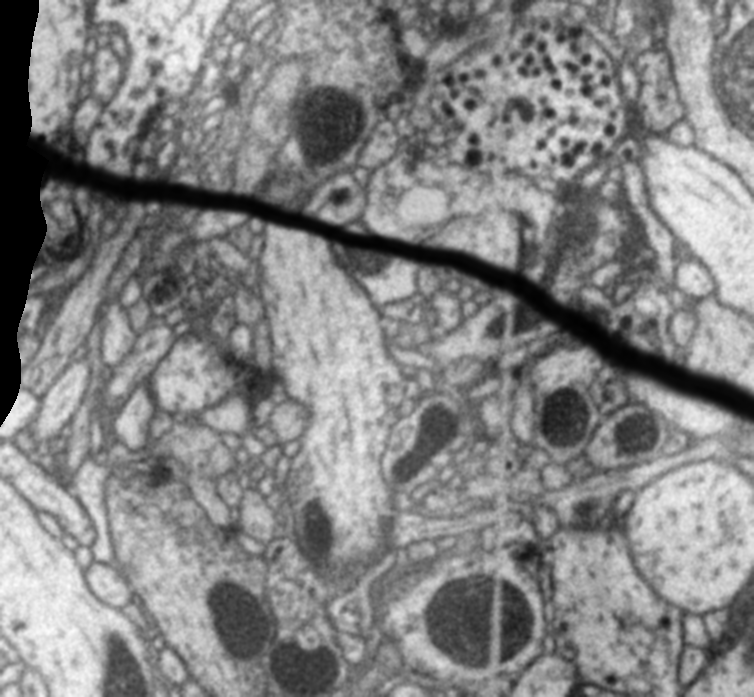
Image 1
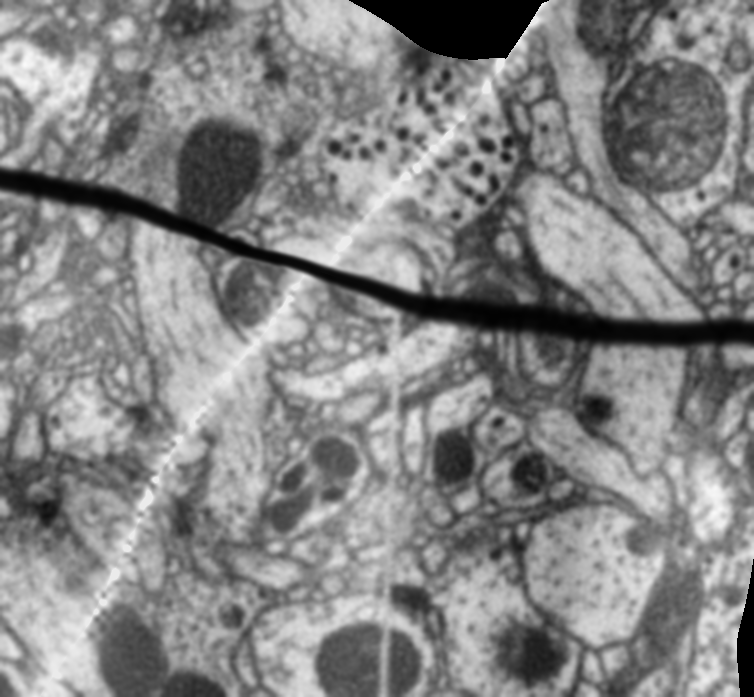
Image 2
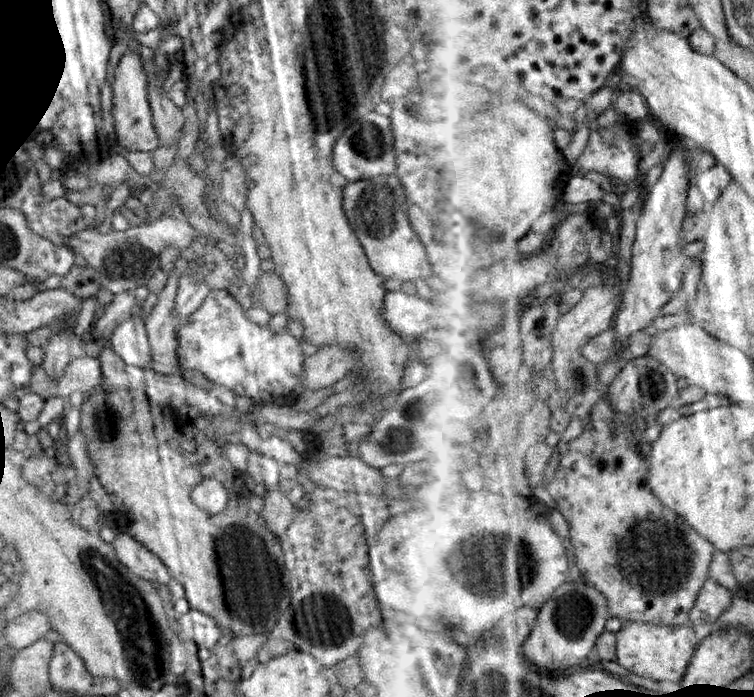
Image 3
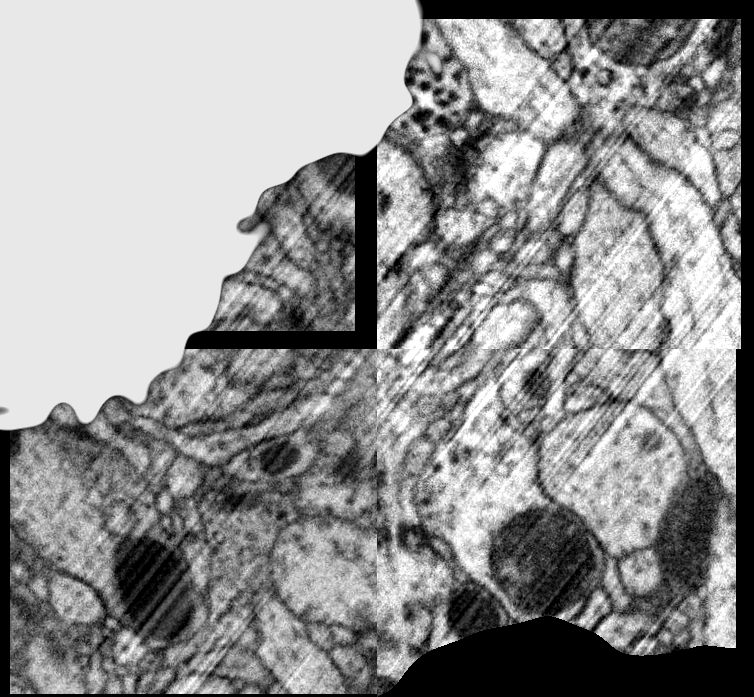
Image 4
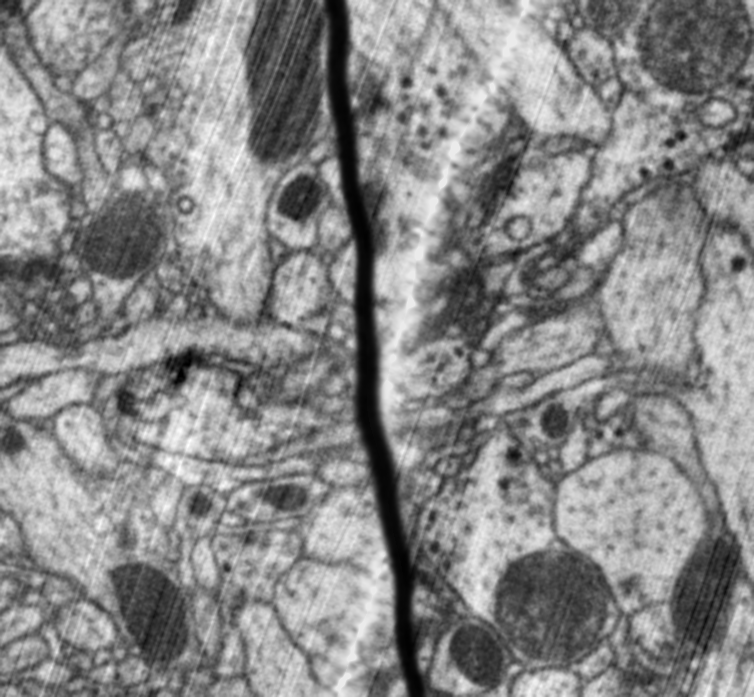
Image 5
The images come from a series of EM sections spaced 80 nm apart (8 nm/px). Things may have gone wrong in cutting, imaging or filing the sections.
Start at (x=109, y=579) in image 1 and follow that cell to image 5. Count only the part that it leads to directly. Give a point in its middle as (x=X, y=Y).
(x=80, y=623)

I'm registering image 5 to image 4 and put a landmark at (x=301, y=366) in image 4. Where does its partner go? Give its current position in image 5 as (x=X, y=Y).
(x=339, y=403)

